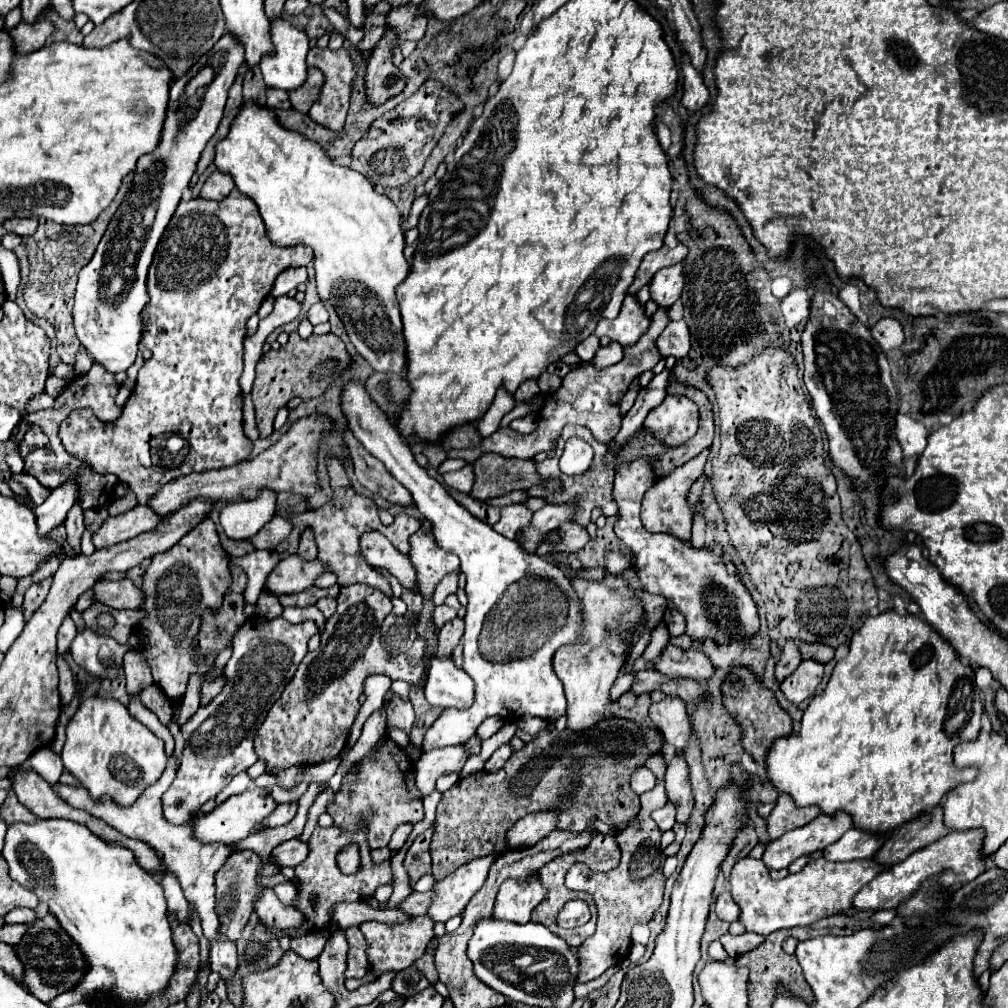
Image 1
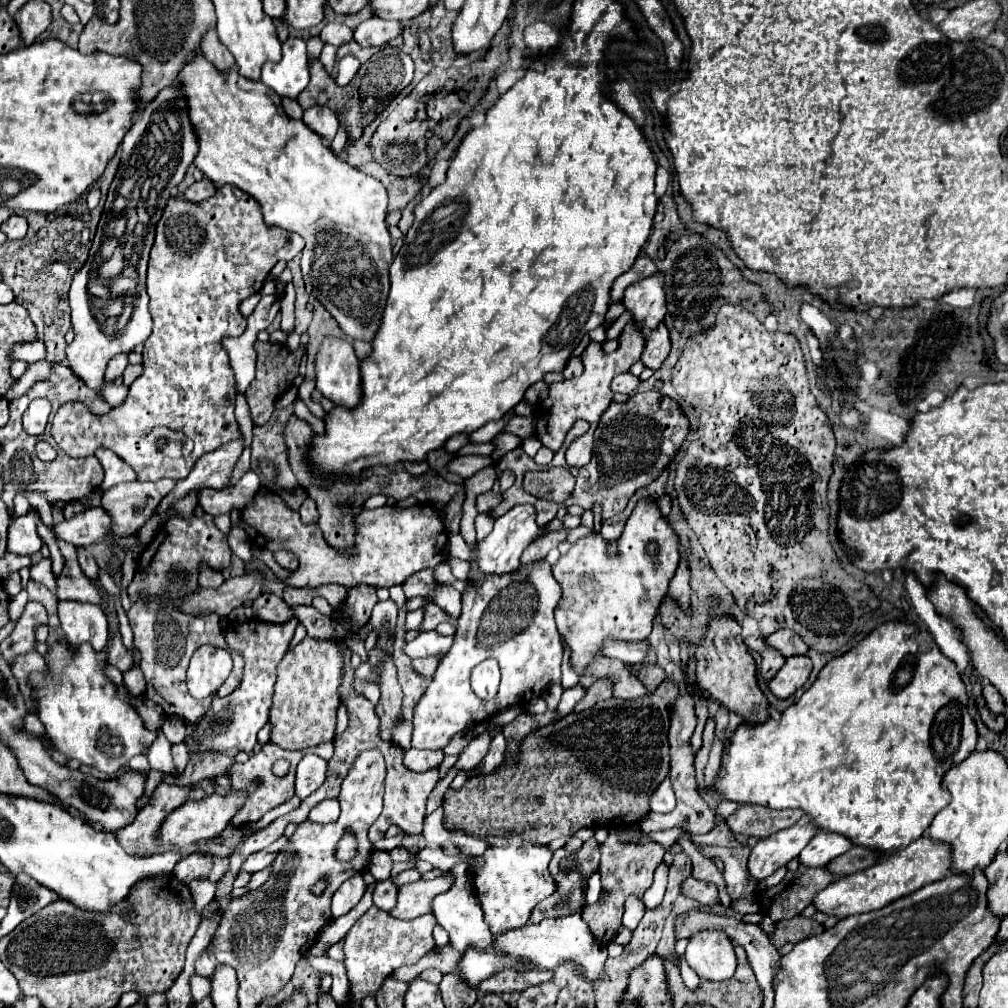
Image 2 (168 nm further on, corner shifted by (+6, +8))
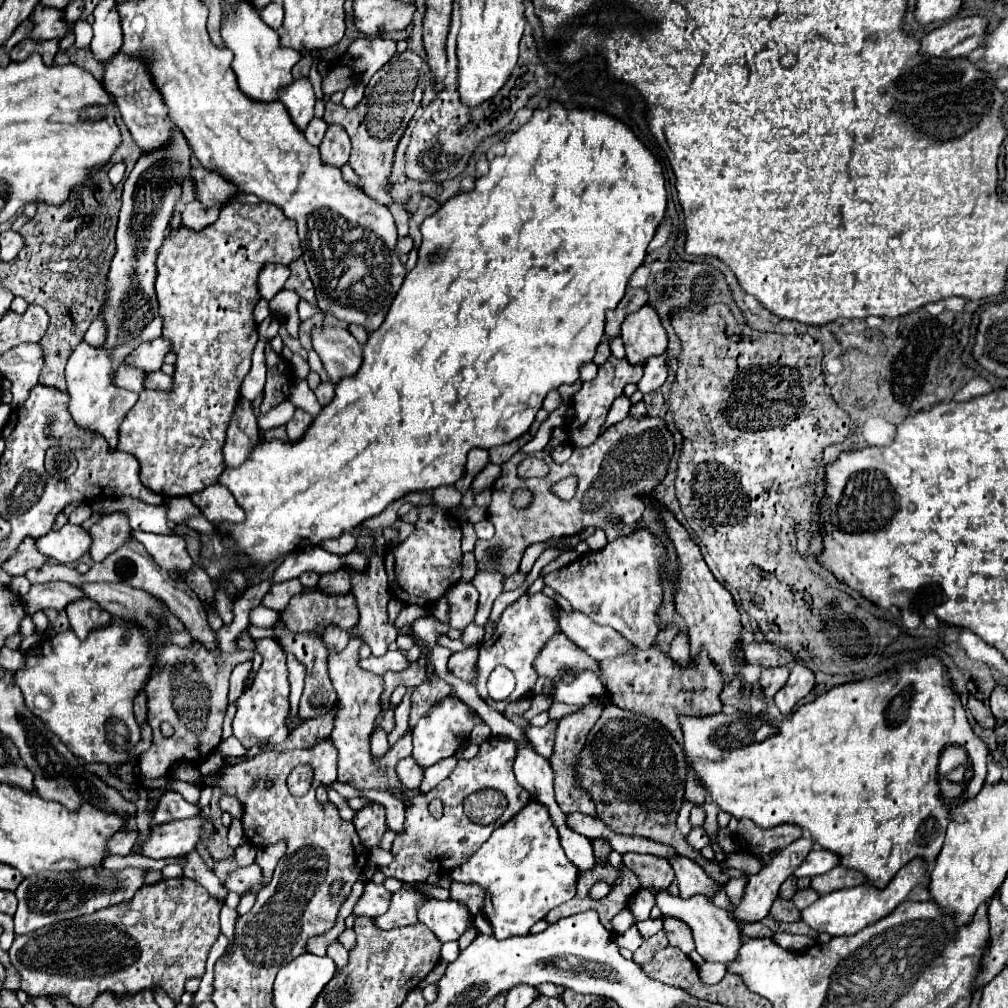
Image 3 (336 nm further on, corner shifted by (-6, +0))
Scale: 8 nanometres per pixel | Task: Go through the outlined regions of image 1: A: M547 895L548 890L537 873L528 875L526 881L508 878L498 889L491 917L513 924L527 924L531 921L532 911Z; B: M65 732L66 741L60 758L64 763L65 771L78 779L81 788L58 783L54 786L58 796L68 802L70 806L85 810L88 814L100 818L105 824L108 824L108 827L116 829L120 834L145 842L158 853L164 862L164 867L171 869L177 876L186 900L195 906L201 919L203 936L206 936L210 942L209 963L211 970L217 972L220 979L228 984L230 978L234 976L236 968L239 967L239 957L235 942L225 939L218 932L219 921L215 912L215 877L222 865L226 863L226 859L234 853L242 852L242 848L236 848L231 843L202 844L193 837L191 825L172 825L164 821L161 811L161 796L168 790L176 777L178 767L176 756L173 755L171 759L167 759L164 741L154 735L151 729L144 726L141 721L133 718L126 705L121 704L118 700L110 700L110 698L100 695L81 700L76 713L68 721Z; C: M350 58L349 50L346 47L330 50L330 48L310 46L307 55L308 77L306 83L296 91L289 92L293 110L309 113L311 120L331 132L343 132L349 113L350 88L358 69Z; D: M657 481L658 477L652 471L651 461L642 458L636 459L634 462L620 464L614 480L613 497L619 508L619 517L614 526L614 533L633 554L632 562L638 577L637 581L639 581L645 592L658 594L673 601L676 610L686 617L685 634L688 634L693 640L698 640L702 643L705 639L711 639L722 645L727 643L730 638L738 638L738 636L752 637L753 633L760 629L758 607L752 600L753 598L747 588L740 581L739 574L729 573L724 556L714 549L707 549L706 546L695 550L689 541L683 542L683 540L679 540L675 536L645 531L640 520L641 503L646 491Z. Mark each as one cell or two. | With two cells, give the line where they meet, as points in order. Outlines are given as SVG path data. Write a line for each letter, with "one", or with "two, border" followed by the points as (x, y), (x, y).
A: one
B: two, border (168, 759), (159, 777), (131, 804), (121, 805), (108, 794), (94, 798), (81, 788)
C: two, border (308, 67), (317, 67), (322, 73), (323, 79), (319, 96), (309, 108), (309, 112)
D: one

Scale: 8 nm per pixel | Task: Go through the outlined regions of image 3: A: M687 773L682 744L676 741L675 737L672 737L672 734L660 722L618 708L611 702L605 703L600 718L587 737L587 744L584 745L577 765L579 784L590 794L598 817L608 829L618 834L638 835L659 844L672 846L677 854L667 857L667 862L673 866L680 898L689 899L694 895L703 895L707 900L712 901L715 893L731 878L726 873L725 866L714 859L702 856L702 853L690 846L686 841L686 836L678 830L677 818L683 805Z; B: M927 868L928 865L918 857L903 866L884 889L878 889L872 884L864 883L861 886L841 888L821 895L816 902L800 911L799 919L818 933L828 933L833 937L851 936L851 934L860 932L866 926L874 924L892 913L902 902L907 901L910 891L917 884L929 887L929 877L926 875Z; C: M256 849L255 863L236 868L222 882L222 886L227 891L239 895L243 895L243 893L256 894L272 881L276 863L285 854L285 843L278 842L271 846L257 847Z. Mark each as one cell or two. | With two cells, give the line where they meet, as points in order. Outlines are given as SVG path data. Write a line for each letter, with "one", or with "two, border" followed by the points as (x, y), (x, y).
A: two, border (677, 854), (685, 855), (694, 861), (721, 886)
B: one
C: two, border (254, 863), (260, 869), (261, 878), (245, 892)

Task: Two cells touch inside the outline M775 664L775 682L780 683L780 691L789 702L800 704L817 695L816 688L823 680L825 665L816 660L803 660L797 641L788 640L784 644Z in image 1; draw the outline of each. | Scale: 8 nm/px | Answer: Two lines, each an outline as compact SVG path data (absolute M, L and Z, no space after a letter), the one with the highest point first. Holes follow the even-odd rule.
M788 640L786 644L784 644L783 648L781 648L781 654L775 662L775 682L783 682L784 678L786 678L789 674L792 674L792 672L798 668L801 660L800 652L797 649L797 641Z
M801 660L798 668L780 683L780 691L794 704L817 695L816 688L821 684L825 665L816 660Z

